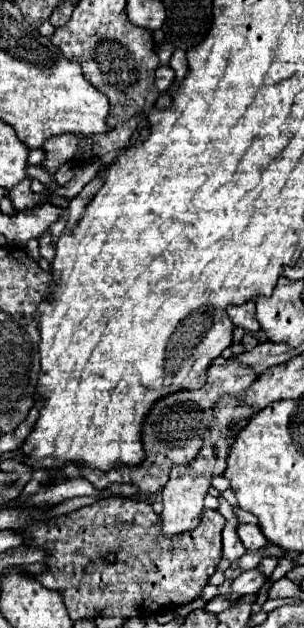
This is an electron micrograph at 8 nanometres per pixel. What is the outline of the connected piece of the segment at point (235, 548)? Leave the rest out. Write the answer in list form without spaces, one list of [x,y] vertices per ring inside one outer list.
[[[220,497],[218,501],[220,501],[218,511],[222,511],[222,515],[226,517],[226,527],[222,531],[222,559],[226,559],[230,563],[236,563],[246,553],[246,547],[242,545],[242,541],[236,535],[238,521],[236,521],[236,517],[232,513],[230,503],[224,497]]]

